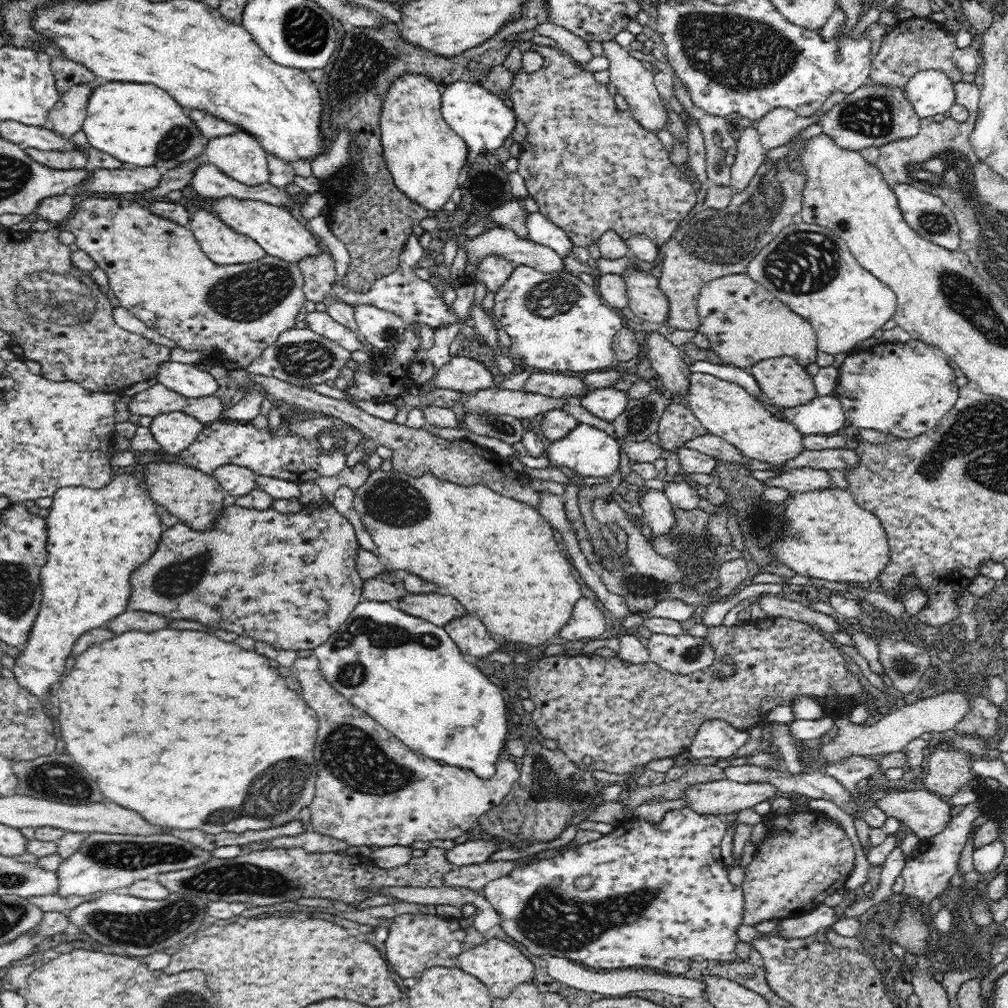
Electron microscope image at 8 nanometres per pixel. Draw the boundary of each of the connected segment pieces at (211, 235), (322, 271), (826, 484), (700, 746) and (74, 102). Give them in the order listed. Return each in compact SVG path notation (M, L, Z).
M205 209L190 215L187 228L191 229L204 254L213 263L222 266L248 264L266 255L255 240L234 232L218 216Z
M319 252L315 255L304 256L297 262L302 273L303 291L310 302L321 302L328 295L328 289L332 281L338 276L334 271L332 257L327 252Z
M808 467L785 471L779 477L766 483L766 486L780 486L780 488L786 488L792 493L835 488L829 470Z
M705 720L700 723L692 744L686 750L697 759L730 759L747 740L748 733L744 729L737 729L725 720Z
M80 84L70 88L60 96L56 107L52 108L47 127L70 138L77 130L83 129L88 102L94 90L95 86L91 84Z

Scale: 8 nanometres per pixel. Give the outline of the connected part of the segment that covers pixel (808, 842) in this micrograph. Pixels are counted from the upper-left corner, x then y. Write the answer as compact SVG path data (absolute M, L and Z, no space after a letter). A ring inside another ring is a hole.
M808 810L807 812L794 816L792 816L791 813L778 814L776 815L776 818L777 819L771 824L772 827L768 827L768 833L766 834L765 841L759 846L759 849L756 850L754 860L745 867L746 875L741 885L744 893L744 925L755 927L756 924L760 924L760 922L764 922L764 920L798 917L801 914L806 914L814 910L823 900L826 900L828 896L832 896L834 892L838 892L838 890L844 888L846 879L855 866L854 846L844 830L841 829L841 827L838 826L833 820L812 810Z

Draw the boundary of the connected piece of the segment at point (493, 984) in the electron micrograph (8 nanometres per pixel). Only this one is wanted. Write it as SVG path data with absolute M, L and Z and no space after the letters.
M492 938L482 945L462 951L458 967L480 980L494 999L507 997L519 984L531 983L534 972L532 962L522 955L520 949L498 938Z

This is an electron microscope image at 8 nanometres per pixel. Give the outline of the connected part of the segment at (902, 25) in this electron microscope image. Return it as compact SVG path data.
M910 17L900 20L888 31L882 40L880 50L873 56L869 78L874 85L906 87L920 72L938 70L944 72L958 84L963 73L953 64L952 54L957 50L955 37L944 26L930 18Z

